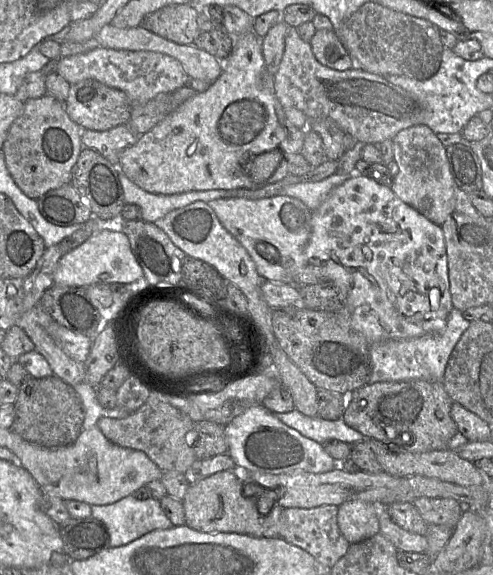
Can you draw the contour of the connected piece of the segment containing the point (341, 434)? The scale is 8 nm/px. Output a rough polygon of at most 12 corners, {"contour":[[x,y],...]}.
{"contour":[[296,409],[274,413],[287,426],[323,444],[365,442],[341,418],[309,417]]}

